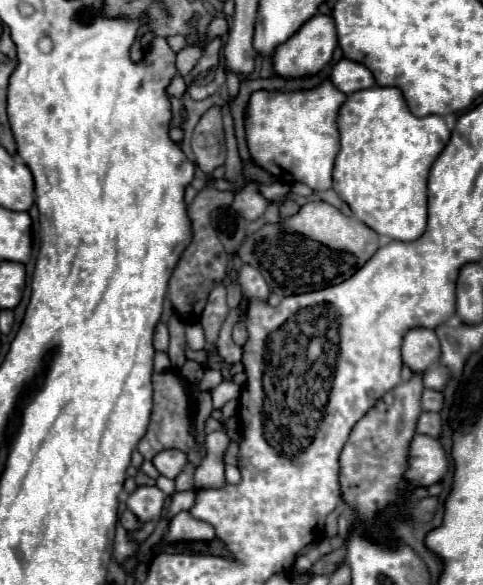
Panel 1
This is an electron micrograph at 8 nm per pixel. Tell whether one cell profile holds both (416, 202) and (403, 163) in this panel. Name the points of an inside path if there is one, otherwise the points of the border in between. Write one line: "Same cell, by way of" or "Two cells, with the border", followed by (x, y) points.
Same cell, by way of (419, 195)

